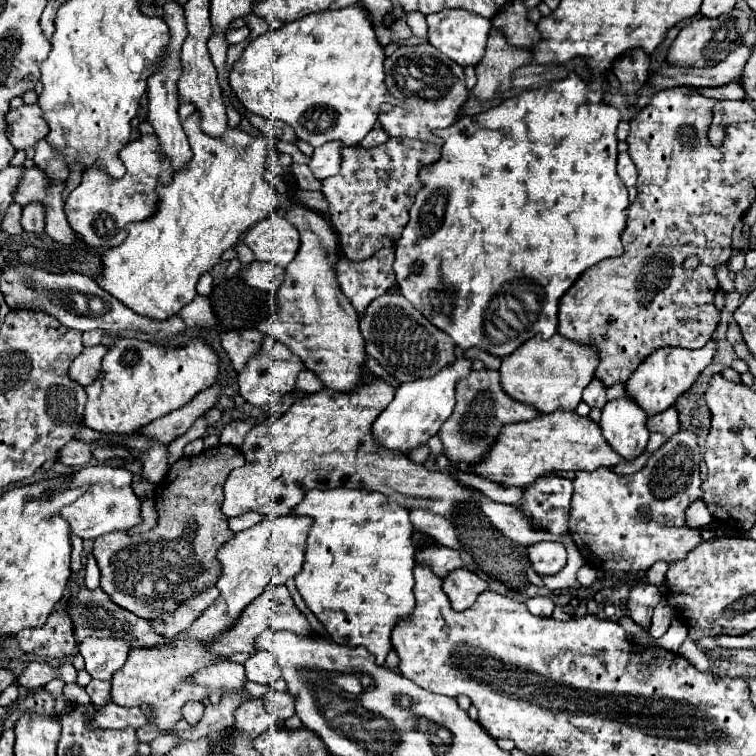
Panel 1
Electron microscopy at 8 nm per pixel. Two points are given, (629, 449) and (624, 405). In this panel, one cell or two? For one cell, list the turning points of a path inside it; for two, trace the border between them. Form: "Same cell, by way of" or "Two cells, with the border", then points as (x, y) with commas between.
Same cell, by way of (625, 449)

